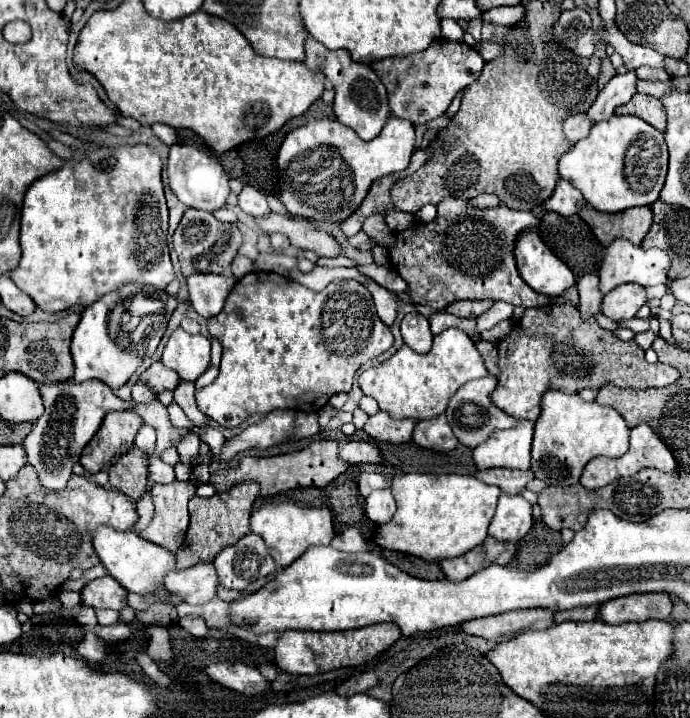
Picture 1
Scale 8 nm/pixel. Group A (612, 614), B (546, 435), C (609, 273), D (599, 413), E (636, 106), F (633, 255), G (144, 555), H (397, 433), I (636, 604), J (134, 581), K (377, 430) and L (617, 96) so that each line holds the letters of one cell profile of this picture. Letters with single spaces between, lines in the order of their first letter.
A I
B D
C F
E
G J
H K
L

